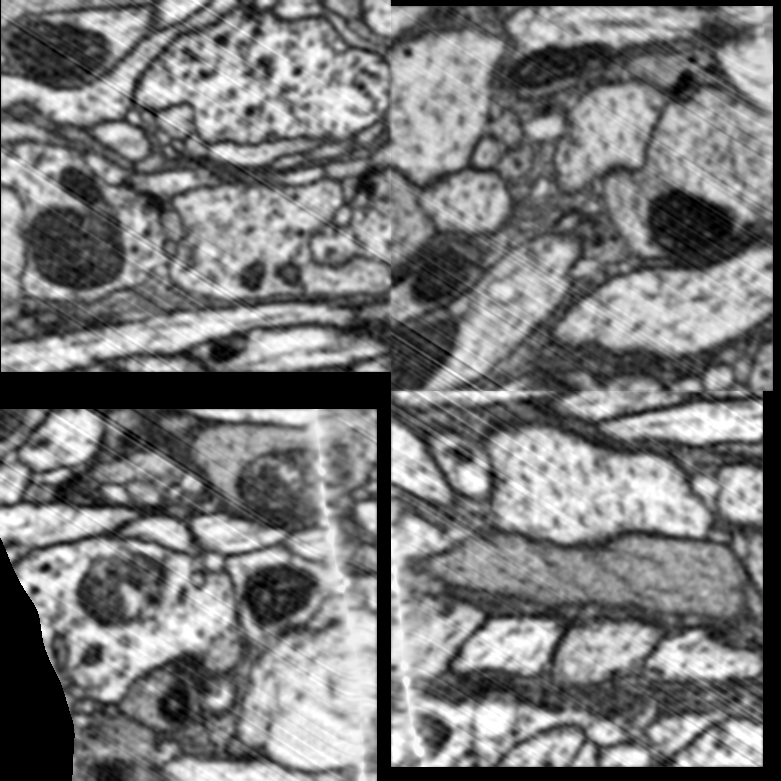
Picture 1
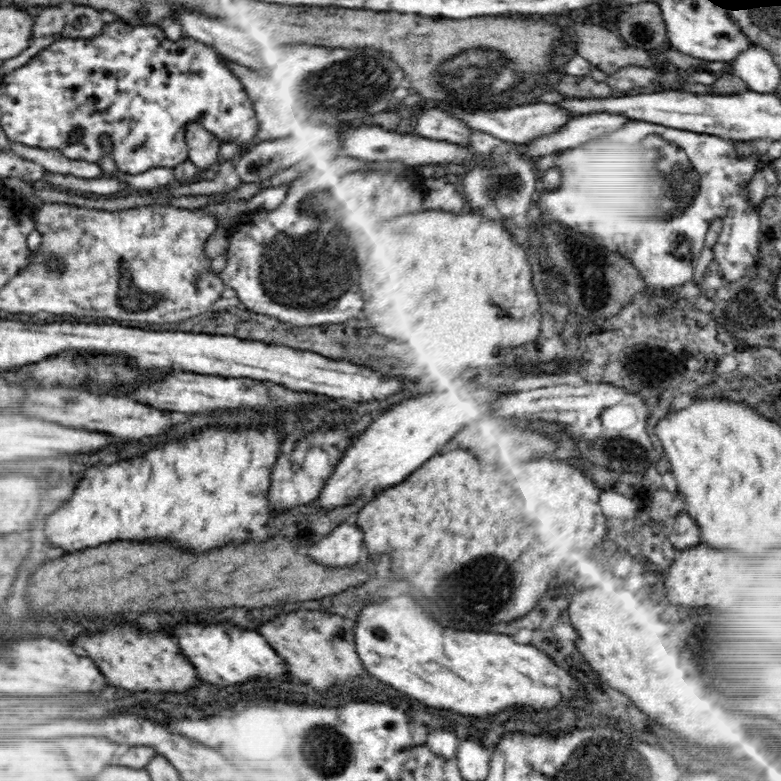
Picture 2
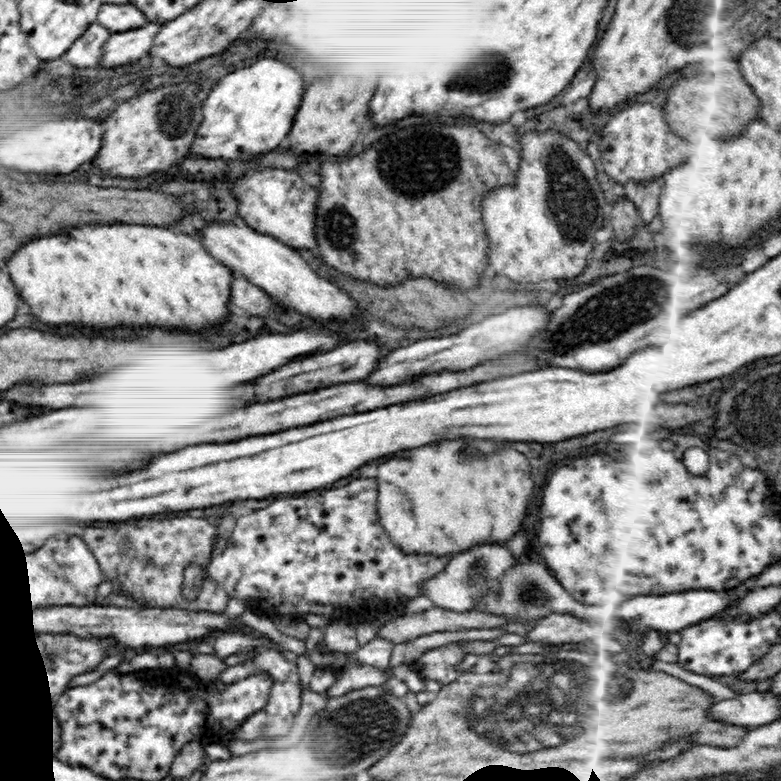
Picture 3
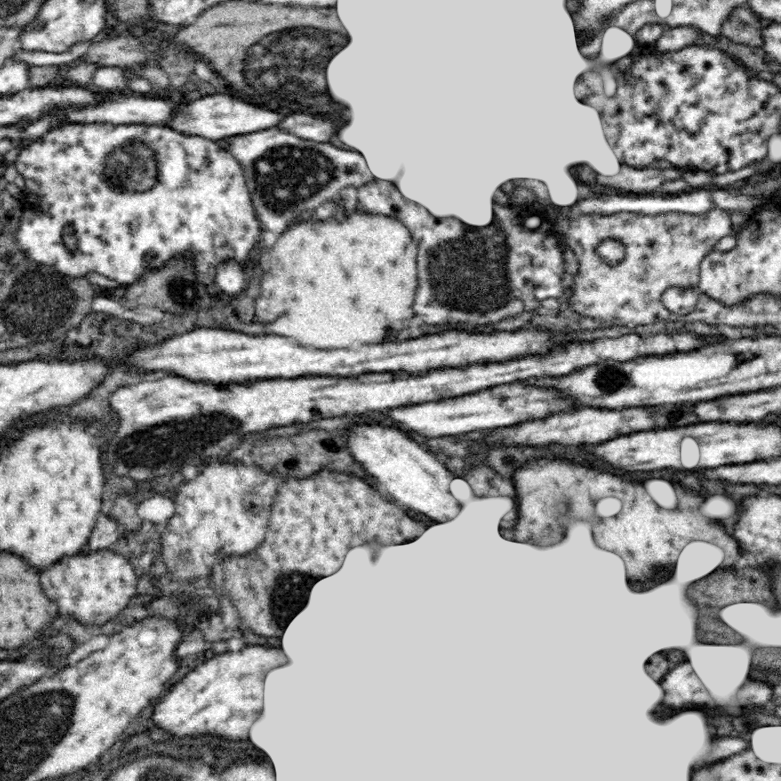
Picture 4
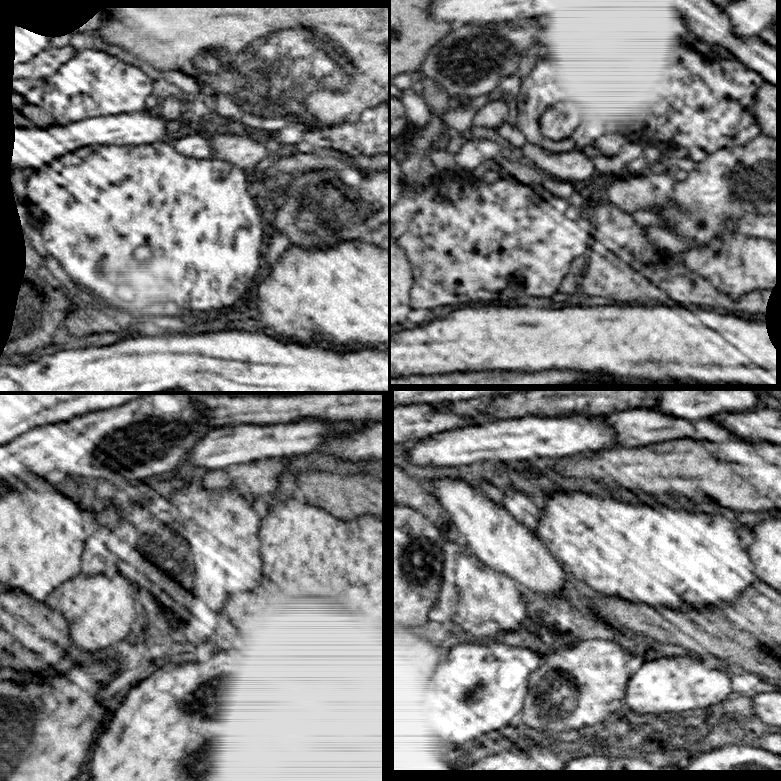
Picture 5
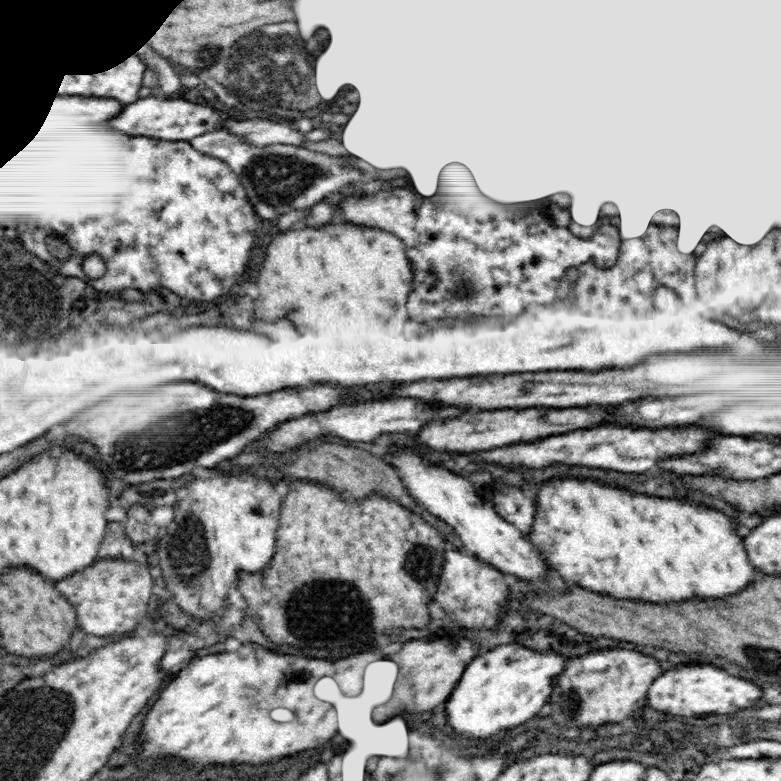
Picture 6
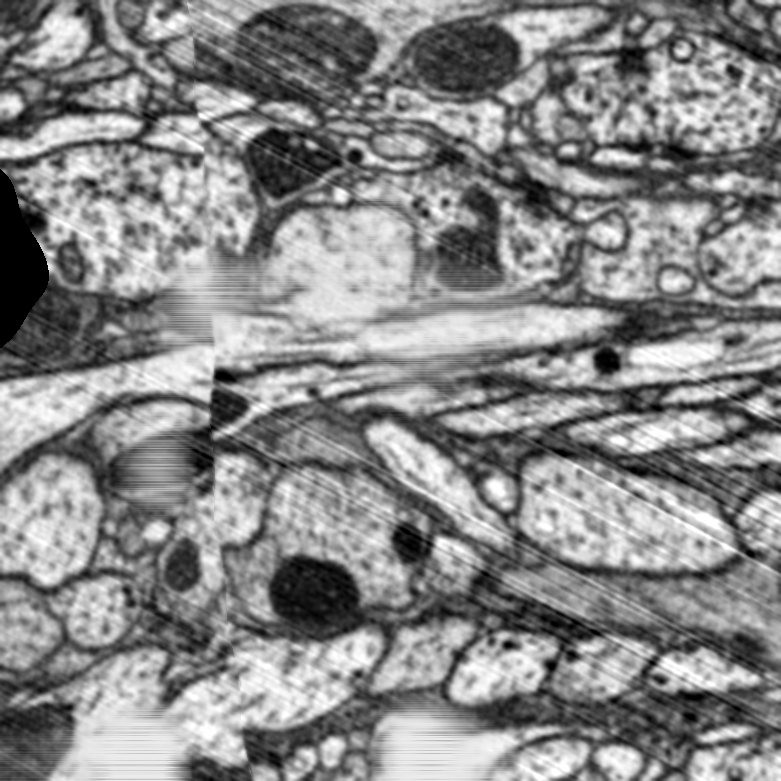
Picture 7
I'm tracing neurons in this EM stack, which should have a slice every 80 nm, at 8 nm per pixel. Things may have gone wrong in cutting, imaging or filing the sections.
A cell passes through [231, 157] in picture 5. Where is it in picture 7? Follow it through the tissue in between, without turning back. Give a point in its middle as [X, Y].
[296, 111]

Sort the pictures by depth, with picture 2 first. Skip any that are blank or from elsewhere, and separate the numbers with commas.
2, 1, 4, 7, 6, 3, 5

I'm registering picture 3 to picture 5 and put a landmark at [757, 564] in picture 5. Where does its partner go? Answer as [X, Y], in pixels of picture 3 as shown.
[0, 274]

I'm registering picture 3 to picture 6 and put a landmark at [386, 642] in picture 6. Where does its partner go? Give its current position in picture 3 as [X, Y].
[362, 148]

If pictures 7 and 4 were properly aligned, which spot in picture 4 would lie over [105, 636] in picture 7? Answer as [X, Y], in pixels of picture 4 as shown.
[103, 619]

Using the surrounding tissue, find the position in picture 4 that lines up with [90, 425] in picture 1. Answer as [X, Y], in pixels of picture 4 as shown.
[102, 7]

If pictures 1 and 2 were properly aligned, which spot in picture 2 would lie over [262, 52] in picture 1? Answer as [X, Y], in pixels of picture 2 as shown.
[121, 73]

